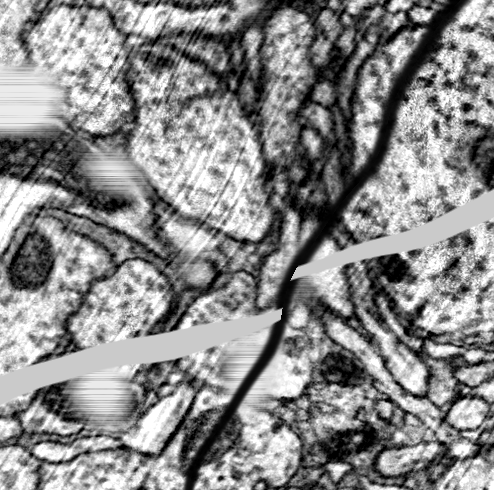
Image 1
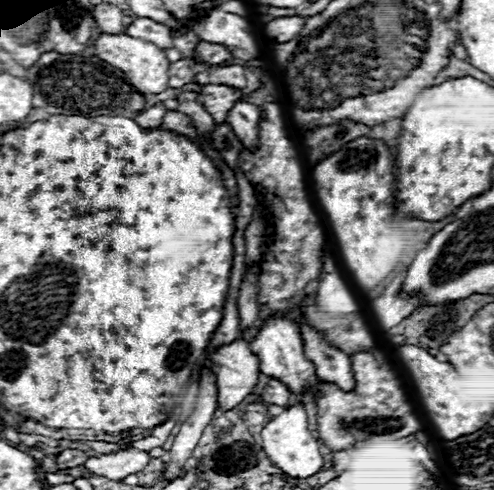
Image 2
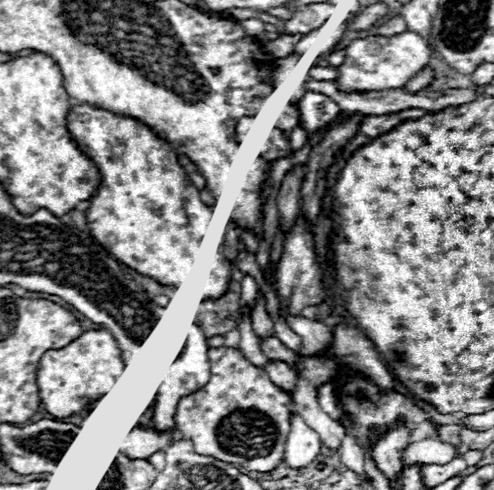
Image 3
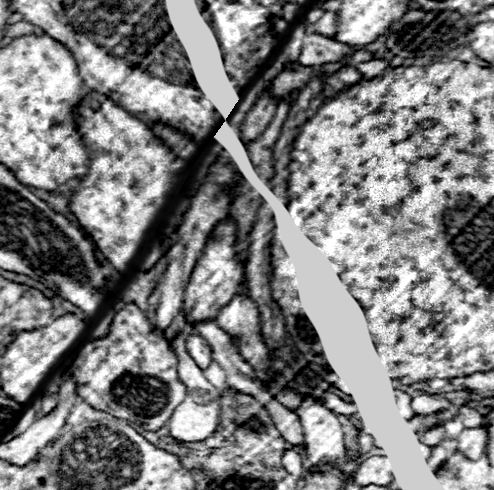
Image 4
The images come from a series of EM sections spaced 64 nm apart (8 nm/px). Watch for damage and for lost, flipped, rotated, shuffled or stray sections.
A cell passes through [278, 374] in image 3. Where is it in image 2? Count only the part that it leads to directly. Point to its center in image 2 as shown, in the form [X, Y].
[274, 393]

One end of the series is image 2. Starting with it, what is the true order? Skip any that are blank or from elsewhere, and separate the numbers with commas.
2, 1, 4, 3

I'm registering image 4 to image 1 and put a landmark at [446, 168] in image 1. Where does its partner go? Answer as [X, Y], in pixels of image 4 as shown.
[412, 235]

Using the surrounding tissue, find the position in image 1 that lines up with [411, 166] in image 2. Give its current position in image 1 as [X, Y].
[120, 85]

